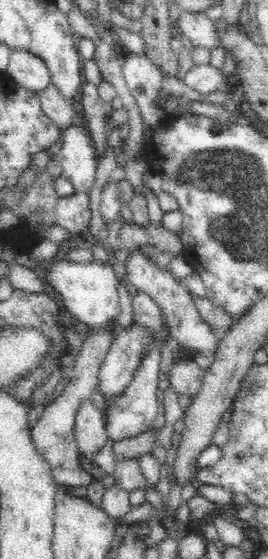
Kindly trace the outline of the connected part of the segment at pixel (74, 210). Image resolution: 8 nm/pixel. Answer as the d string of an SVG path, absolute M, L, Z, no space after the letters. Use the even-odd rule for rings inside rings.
M74 191L71 195L59 198L56 205L56 224L71 233L80 233L87 229L91 221L89 202L90 197L83 192Z

